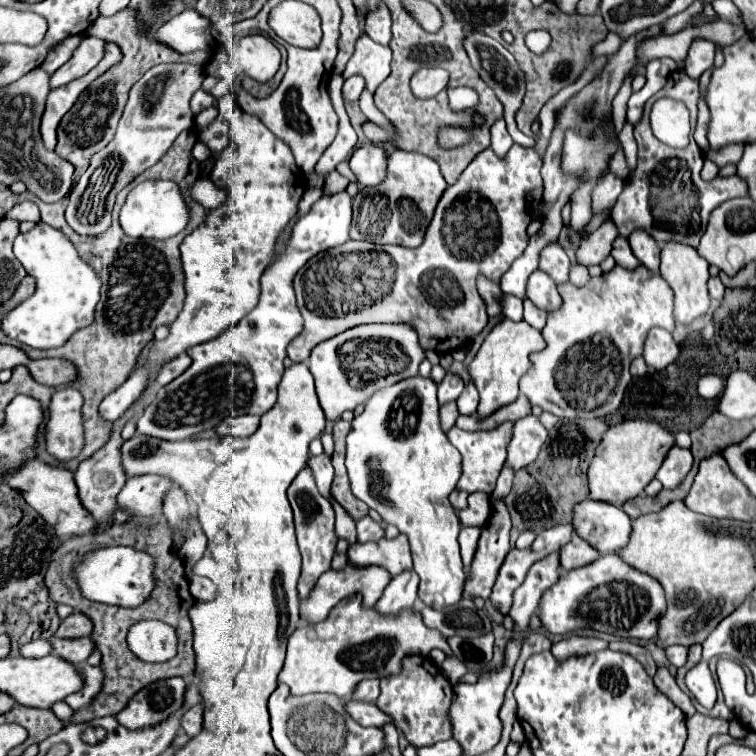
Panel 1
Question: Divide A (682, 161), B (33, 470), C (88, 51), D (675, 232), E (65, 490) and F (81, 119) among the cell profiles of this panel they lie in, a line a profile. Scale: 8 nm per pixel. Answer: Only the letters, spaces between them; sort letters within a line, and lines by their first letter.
A D
B E
C
F

